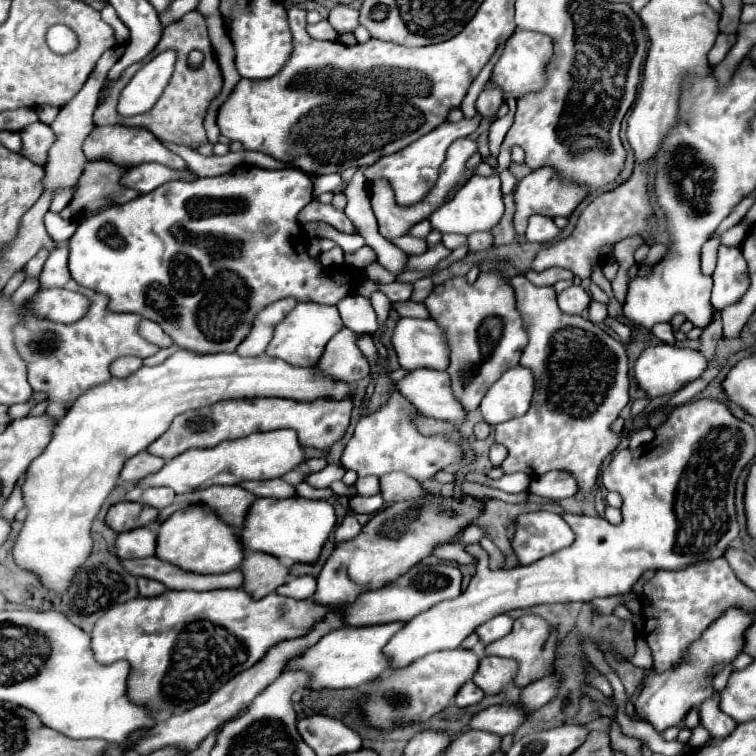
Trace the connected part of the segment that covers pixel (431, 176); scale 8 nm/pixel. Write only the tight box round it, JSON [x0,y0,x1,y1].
[364,114,480,206]

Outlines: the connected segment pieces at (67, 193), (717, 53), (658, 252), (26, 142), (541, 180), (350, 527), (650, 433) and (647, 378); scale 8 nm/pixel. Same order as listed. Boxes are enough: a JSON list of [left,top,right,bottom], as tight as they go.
[[52,188,72,212],[708,33,737,65],[642,244,668,266],[20,122,54,164],[514,166,588,236],[334,516,360,544],[627,426,654,449],[634,344,706,398]]

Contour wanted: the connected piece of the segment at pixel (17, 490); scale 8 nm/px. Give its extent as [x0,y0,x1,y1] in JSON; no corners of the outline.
[2,474,26,518]

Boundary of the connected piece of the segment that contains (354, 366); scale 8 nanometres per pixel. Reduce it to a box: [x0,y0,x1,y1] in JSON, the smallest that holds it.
[316,328,370,384]

